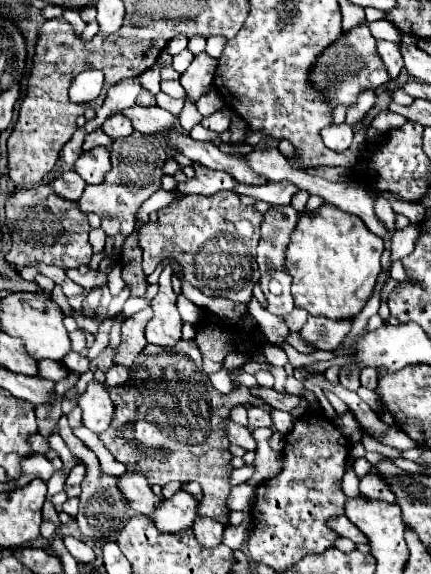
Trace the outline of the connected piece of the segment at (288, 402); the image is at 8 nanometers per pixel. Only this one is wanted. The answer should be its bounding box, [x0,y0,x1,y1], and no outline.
[251,387,301,411]

